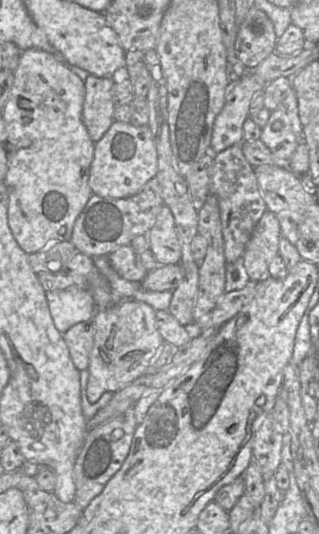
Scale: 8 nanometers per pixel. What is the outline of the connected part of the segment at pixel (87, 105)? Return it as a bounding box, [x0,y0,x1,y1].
[82,75,114,142]

